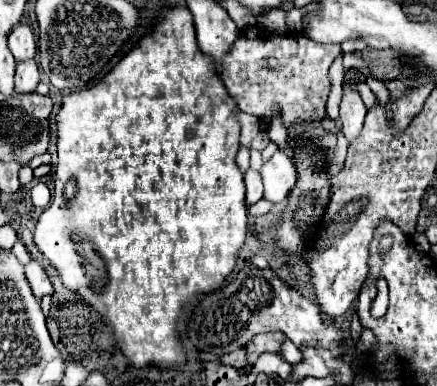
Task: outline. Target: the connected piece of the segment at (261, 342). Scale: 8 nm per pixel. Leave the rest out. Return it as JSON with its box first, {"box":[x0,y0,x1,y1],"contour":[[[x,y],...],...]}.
{"box":[246,331,286,365],"contour":[[[274,331],[274,333],[260,333],[254,335],[248,343],[246,343],[246,357],[248,357],[248,365],[254,365],[256,359],[262,353],[276,353],[280,355],[282,343],[286,341],[282,331]]]}

